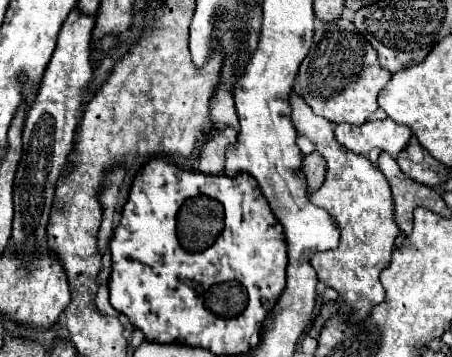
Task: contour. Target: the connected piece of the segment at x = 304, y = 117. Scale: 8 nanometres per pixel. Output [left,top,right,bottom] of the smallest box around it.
[291,93,399,321]

